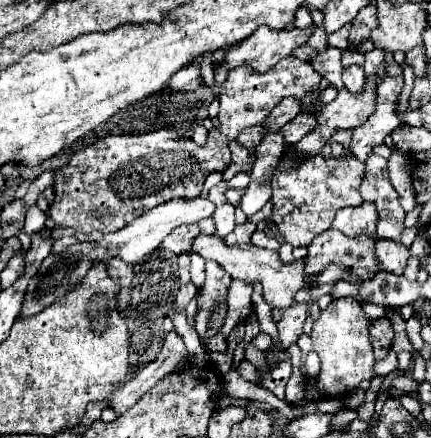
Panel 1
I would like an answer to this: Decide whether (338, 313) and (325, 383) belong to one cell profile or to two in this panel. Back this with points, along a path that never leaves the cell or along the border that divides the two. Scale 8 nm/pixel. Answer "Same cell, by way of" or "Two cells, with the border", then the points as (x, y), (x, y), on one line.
Same cell, by way of (334, 347)

